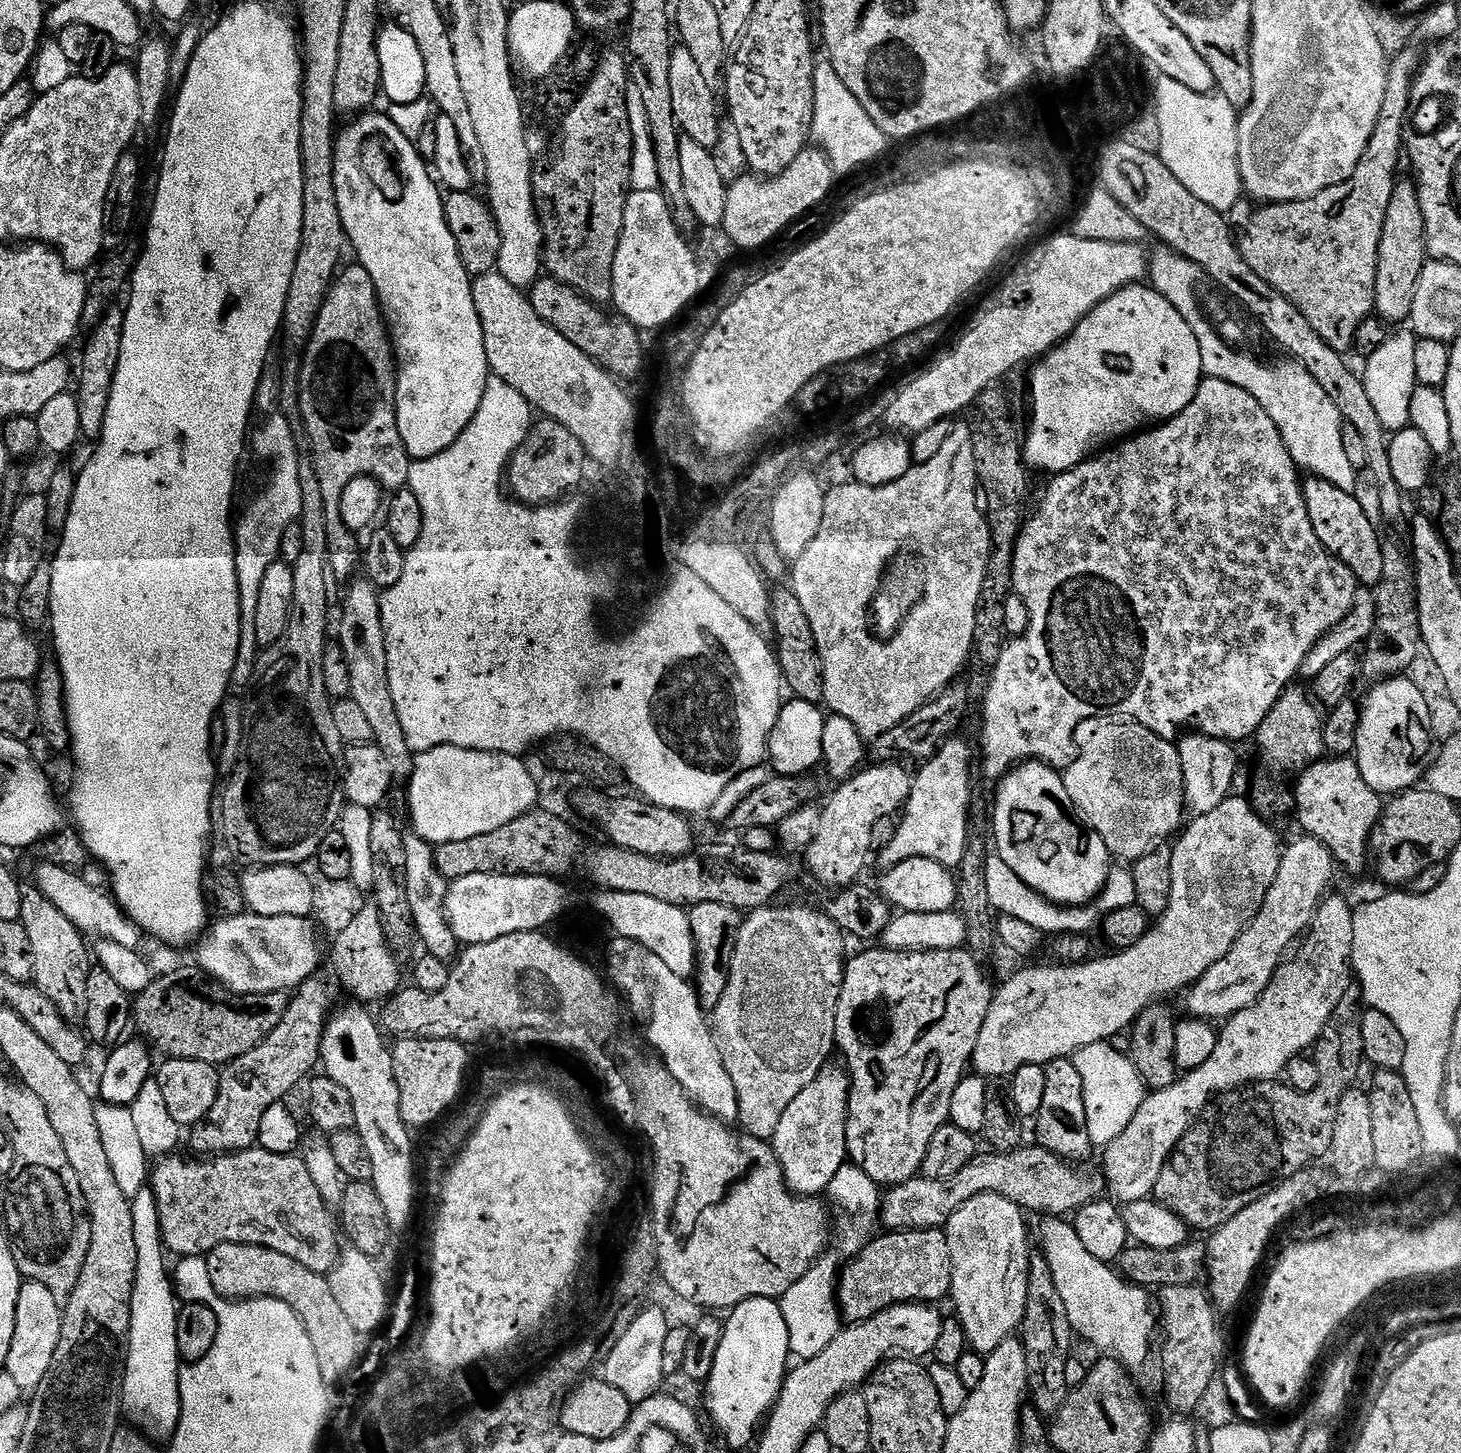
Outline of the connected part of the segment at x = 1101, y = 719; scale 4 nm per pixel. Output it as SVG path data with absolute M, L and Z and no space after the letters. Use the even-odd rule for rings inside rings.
M1095 716L1083 720L1076 731L1076 757L1069 768L1063 769L1062 775L1080 819L1106 842L1113 857L1128 860L1124 862L1134 862L1151 848L1163 845L1167 841L1164 839L1175 837L1185 823L1184 775L1179 747L1131 718Z

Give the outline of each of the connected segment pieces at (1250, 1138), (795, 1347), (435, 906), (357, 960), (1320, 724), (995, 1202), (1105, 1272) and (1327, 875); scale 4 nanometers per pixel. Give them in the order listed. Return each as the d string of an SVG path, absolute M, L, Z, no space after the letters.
M1352 983L1342 994L1342 999L1330 1016L1317 1040L1312 1057L1319 1070L1318 1086L1310 1091L1295 1091L1287 1083L1276 1080L1261 1080L1234 1092L1226 1092L1211 1106L1204 1109L1199 1120L1193 1124L1178 1142L1169 1156L1162 1174L1158 1174L1154 1199L1163 1208L1169 1208L1183 1220L1189 1229L1196 1228L1203 1234L1211 1234L1221 1228L1238 1210L1246 1210L1250 1202L1258 1202L1270 1190L1286 1182L1294 1174L1305 1171L1319 1156L1329 1155L1331 1139L1334 1137L1336 1107L1342 1096L1359 1080L1360 1066L1364 1064L1361 1018L1364 1013L1363 992L1359 983Z
M833 1250L825 1251L810 1266L810 1270L786 1294L779 1297L778 1303L782 1310L782 1318L786 1318L786 1330L790 1330L791 1355L800 1360L809 1360L830 1342L842 1330L842 1317L840 1315L840 1306L838 1303L838 1277L842 1271L842 1259Z
M412 834L405 839L404 845L406 846L406 898L410 898L410 914L415 935L419 943L420 940L424 943L423 951L427 955L445 962L451 961L457 955L458 941L448 925L448 915L444 913L450 881L436 868L436 854L432 844Z
M366 906L361 910L353 922L334 936L336 945L332 948L332 976L340 980L340 984L349 992L351 999L356 1002L368 1002L364 1000L387 1001L396 995L402 987L400 981L400 964L396 961L397 953L388 944L387 938L384 937L384 928L380 924L380 911L374 906Z
M1289 686L1274 702L1270 714L1258 726L1254 743L1260 751L1260 760L1273 772L1280 776L1283 772L1299 774L1305 772L1312 764L1325 759L1324 747L1324 717L1321 705L1314 699L1313 693L1307 687Z
M982 1194L978 1198L970 1198L948 1219L946 1231L950 1242L950 1262L952 1263L952 1291L950 1304L956 1307L955 1319L959 1320L968 1339L968 1347L987 1357L1002 1342L1013 1339L1012 1332L1021 1327L1026 1314L1026 1292L1028 1290L1028 1267L1032 1261L1028 1252L1028 1228L1024 1225L1025 1213L1010 1198L1002 1198L998 1194Z
M1048 1218L1044 1220L1045 1224L1040 1228L1040 1244L1042 1247L1042 1254L1046 1258L1048 1265L1050 1266L1050 1274L1054 1274L1054 1283L1058 1286L1058 1294L1062 1297L1062 1302L1066 1306L1066 1314L1070 1318L1070 1326L1072 1327L1073 1333L1077 1337L1080 1336L1084 1340L1089 1340L1090 1343L1093 1344L1094 1347L1100 1351L1100 1354L1103 1354L1105 1357L1114 1359L1118 1361L1123 1368L1128 1369L1129 1373L1137 1374L1136 1372L1140 1372L1143 1370L1144 1367L1148 1364L1148 1359L1153 1359L1154 1356L1154 1348L1152 1352L1152 1335L1157 1335L1158 1332L1158 1312L1157 1309L1154 1307L1154 1300L1150 1297L1149 1289L1147 1288L1140 1288L1137 1284L1129 1284L1127 1280L1124 1279L1123 1276L1117 1274L1109 1265L1102 1263L1101 1260L1098 1258L1094 1258L1094 1254L1089 1254L1086 1251L1086 1246L1082 1246L1082 1241L1078 1239L1078 1234L1076 1233L1076 1225L1075 1223L1069 1222L1067 1219L1064 1218Z
M1307 834L1301 835L1301 837L1301 840L1296 840L1289 848L1287 845L1283 849L1278 874L1274 878L1270 890L1264 893L1264 901L1262 906L1256 909L1256 917L1244 927L1240 937L1232 941L1228 953L1218 962L1214 962L1214 966L1210 966L1210 970L1206 970L1206 974L1202 974L1202 978L1187 989L1187 1015L1189 1017L1209 1022L1217 1022L1216 1020L1224 1022L1228 1017L1246 1010L1251 1004L1256 1004L1260 995L1266 990L1266 986L1270 986L1274 974L1284 963L1294 942L1299 941L1307 933L1308 927L1312 925L1312 919L1318 906L1323 902L1325 896L1329 895L1331 888L1328 887L1331 886L1336 872L1338 873L1338 865L1336 859L1330 854L1330 850L1326 850L1326 846L1322 846L1322 842L1318 842L1313 836Z

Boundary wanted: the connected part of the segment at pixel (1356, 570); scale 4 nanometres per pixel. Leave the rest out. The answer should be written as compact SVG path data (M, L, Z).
M1308 476L1302 484L1306 510L1310 514L1310 526L1314 526L1314 534L1318 534L1318 542L1331 556L1341 560L1354 574L1357 585L1376 586L1382 580L1382 536L1379 536L1377 525L1366 518L1366 510L1358 502L1355 494L1346 490L1338 490L1334 482L1326 482L1317 476Z

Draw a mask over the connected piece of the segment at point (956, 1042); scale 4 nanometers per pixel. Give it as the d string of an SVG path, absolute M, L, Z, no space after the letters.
M883 946L869 948L872 948L869 952L860 952L853 960L851 957L845 963L842 994L838 998L836 1046L839 1055L844 1055L845 1062L843 1061L843 1063L846 1065L850 1081L848 1085L846 1142L848 1143L848 1160L851 1163L861 1168L875 1184L895 1186L907 1180L917 1179L921 1175L926 1150L930 1150L930 1138L934 1138L934 1134L938 1134L941 1126L949 1123L950 1098L954 1098L954 1090L958 1090L958 1082L964 1079L973 1063L978 1038L984 1034L986 1014L992 1011L994 988L992 989L991 982L984 977L985 965L964 948L930 950L929 952L891 952Z

